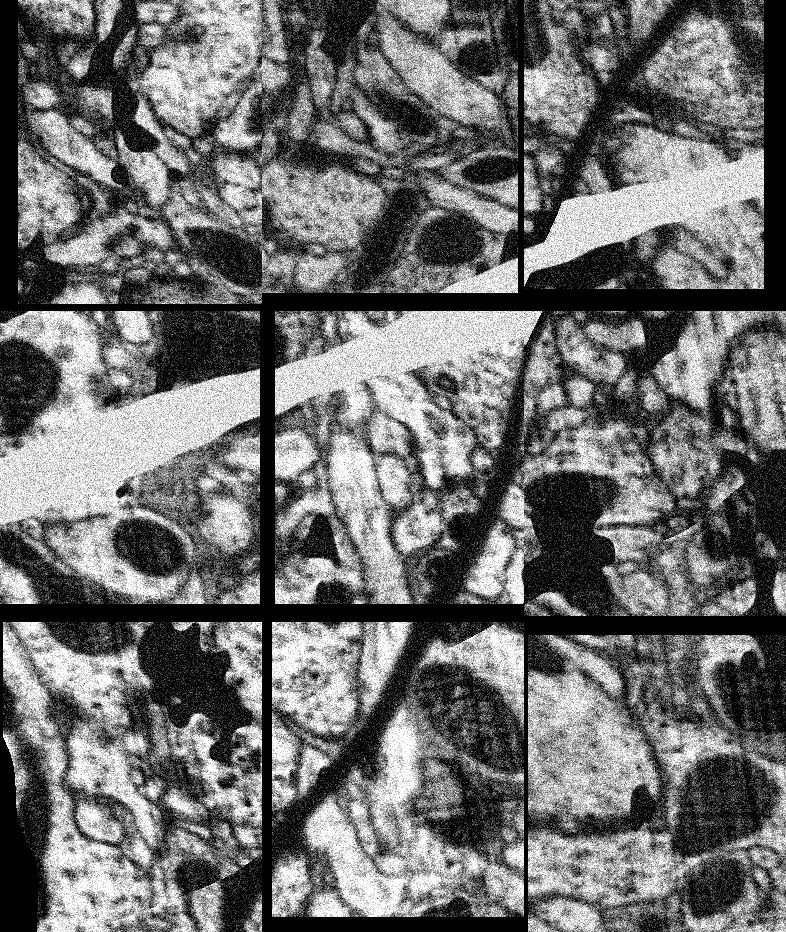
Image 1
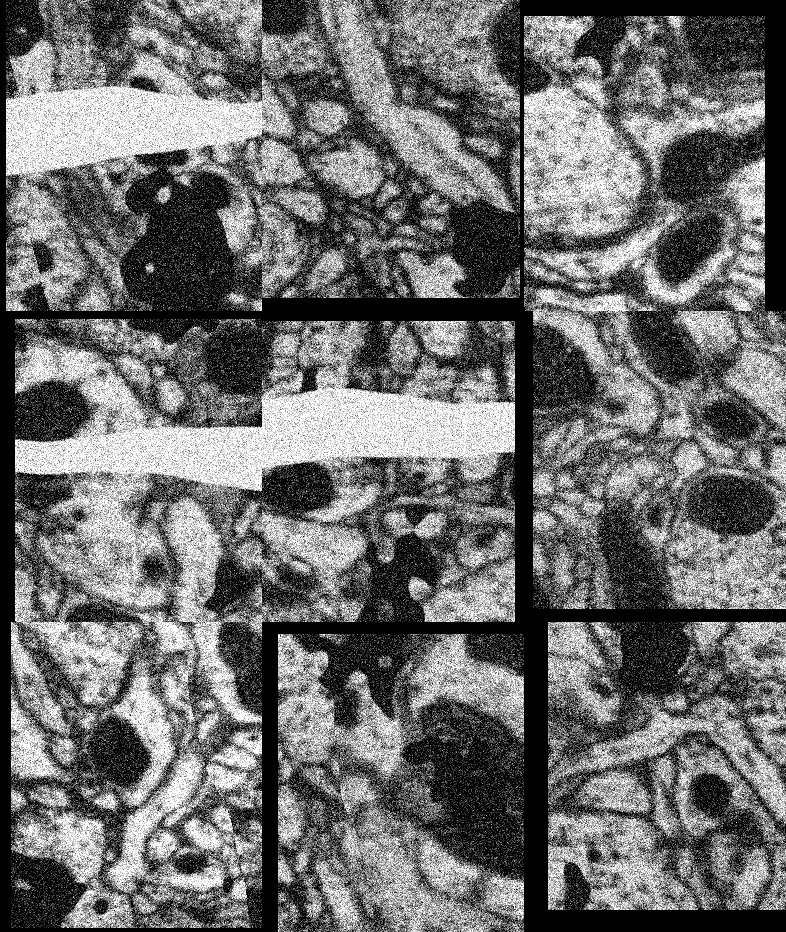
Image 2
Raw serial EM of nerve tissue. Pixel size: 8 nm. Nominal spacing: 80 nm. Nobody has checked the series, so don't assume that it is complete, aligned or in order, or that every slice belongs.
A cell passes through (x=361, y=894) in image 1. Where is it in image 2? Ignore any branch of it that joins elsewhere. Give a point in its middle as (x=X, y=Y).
(x=349, y=920)

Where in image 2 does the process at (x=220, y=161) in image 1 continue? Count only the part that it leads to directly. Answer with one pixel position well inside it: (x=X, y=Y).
(x=251, y=739)

